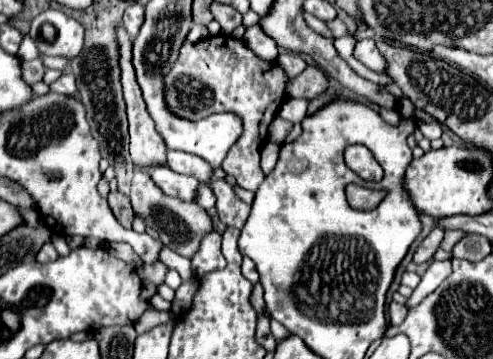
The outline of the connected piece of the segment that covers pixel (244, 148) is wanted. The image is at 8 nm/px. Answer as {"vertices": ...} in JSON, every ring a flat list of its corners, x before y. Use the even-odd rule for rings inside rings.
{"vertices":[[210,36,202,42,186,42,172,70,164,76,166,102,170,110,188,120,206,118,212,112,234,112,242,118,243,133,228,151,221,168,238,186,256,192,264,180,260,148,268,138,268,126,286,100,286,74,276,62,260,60,242,40,232,36]]}

